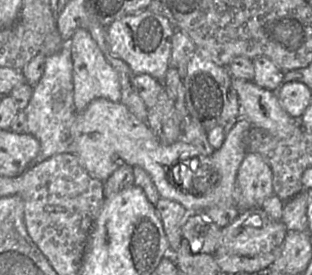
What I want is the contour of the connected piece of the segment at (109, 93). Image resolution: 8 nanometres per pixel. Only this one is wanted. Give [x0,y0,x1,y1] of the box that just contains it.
[70,28,121,113]

